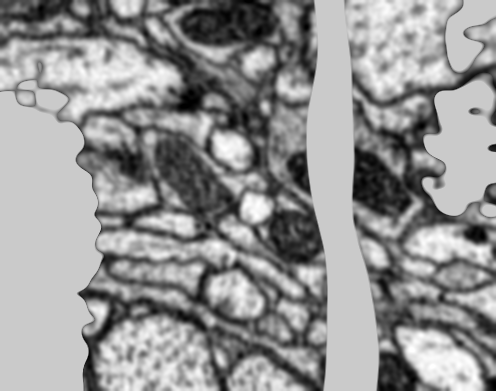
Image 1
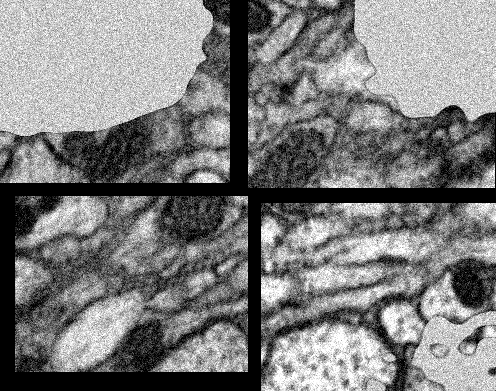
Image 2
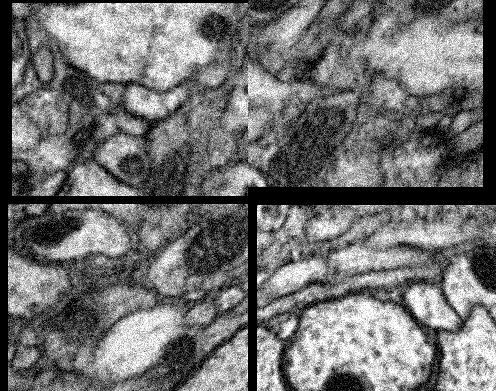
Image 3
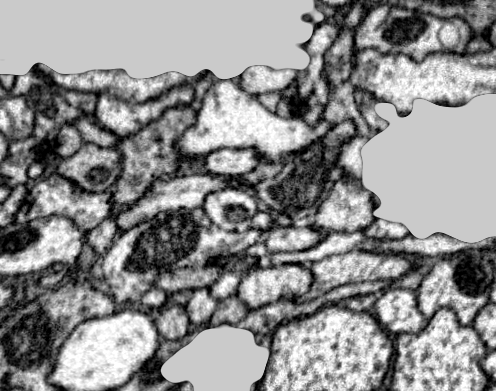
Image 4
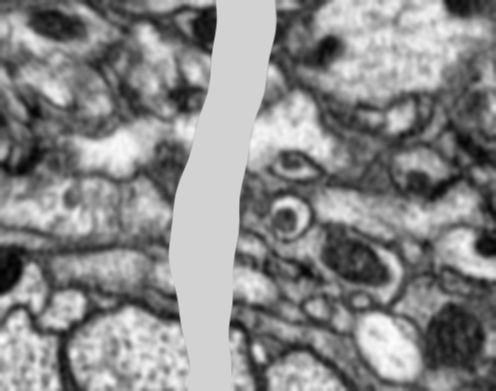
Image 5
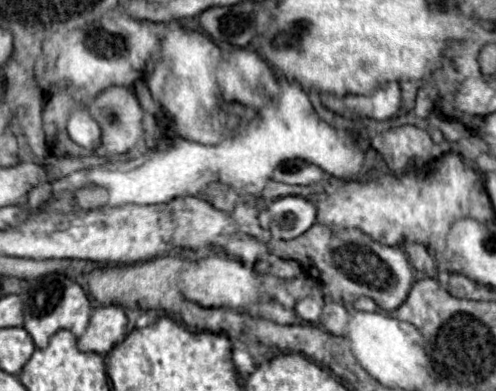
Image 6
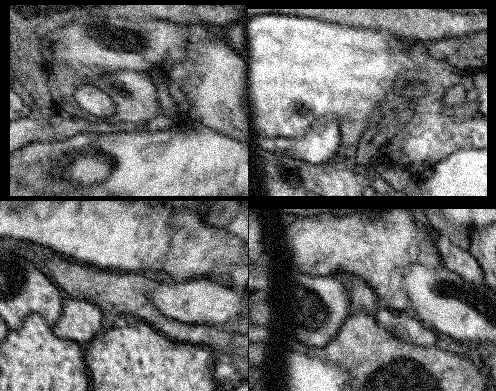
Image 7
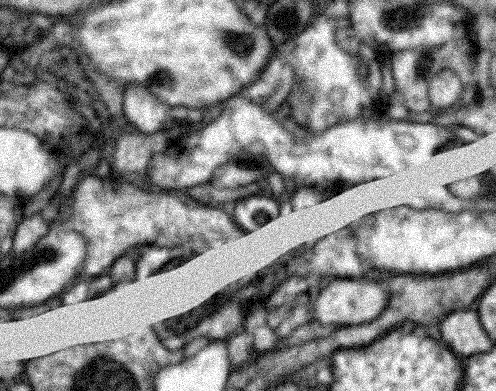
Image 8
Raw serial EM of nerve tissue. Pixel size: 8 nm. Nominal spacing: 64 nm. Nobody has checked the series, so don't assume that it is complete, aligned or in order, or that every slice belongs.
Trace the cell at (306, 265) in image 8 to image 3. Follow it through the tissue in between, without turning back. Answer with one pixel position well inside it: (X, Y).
(356, 167)

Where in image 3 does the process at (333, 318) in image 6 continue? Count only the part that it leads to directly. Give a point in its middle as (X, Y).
(201, 314)

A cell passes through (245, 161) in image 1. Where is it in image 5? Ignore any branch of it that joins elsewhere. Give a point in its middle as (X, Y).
(293, 167)

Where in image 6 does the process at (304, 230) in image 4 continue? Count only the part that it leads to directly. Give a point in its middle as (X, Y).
(248, 248)

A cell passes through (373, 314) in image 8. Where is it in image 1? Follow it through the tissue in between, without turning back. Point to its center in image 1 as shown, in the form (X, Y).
(230, 292)

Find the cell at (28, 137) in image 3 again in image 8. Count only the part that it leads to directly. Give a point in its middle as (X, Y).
(13, 161)

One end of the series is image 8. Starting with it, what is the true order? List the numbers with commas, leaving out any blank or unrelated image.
8, 7, 6, 5, 4, 3, 2, 1

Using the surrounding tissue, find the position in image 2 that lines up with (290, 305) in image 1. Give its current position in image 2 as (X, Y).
(199, 278)

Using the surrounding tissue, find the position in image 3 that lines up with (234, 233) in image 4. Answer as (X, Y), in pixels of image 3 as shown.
(271, 234)

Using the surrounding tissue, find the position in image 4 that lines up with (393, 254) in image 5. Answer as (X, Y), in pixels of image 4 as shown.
(116, 243)

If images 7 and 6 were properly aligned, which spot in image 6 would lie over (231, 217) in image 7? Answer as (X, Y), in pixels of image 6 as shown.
(233, 204)

